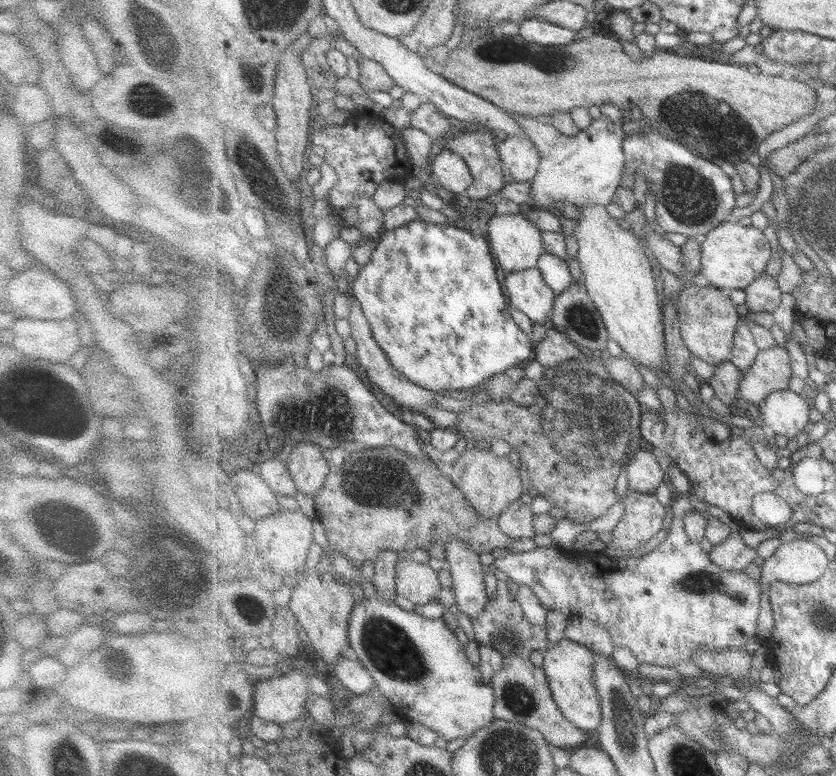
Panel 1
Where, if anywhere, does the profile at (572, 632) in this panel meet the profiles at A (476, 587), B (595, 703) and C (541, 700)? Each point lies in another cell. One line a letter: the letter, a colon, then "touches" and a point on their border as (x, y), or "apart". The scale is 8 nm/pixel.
A: apart
B: touches (580, 643)
C: apart

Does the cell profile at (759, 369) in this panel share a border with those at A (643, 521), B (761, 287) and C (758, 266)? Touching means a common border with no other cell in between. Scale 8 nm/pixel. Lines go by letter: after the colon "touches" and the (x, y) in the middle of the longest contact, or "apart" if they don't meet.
A: apart
B: apart
C: apart

